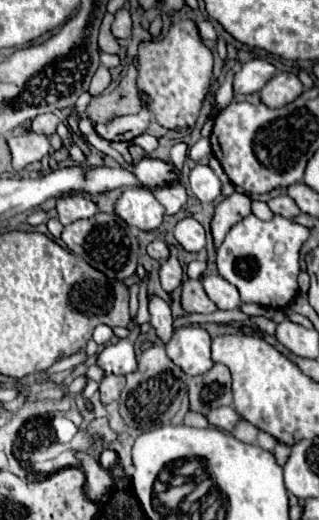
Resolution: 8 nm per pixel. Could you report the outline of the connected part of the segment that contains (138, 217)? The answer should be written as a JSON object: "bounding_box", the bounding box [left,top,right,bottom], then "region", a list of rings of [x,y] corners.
{"bounding_box":[116,187,164,231],"region":[[[130,187],[124,189],[122,197],[118,199],[116,215],[142,231],[154,231],[162,223],[164,207],[146,187]]]}

